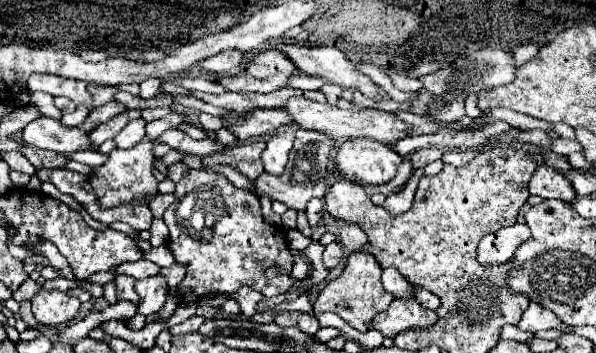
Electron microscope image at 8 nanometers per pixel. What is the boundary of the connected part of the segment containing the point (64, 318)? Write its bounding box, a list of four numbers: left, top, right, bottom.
[32,290,80,326]

